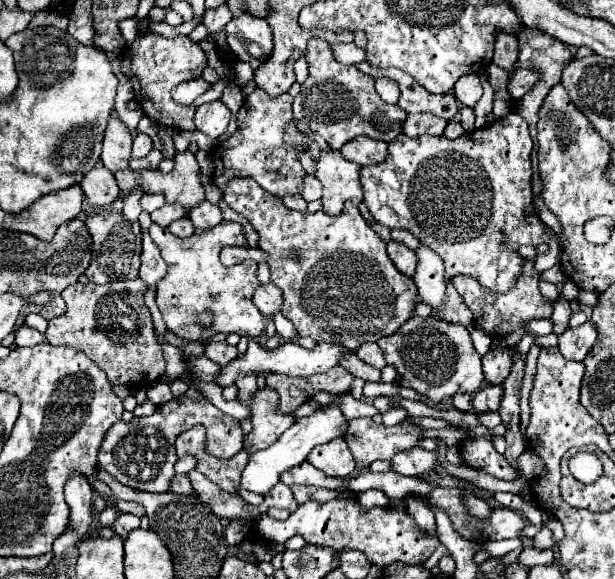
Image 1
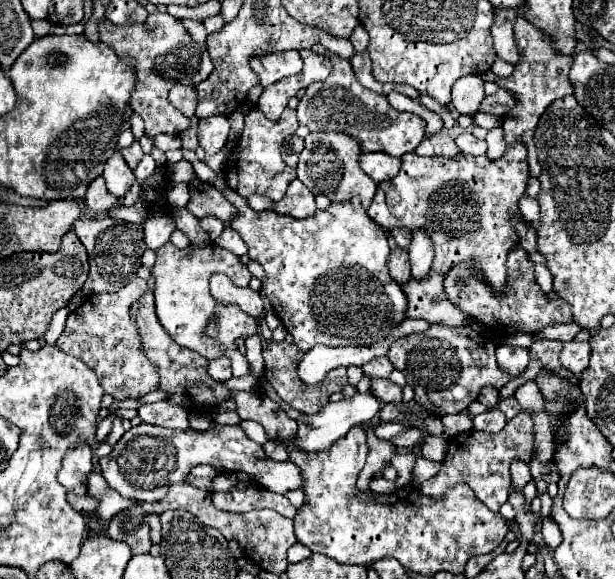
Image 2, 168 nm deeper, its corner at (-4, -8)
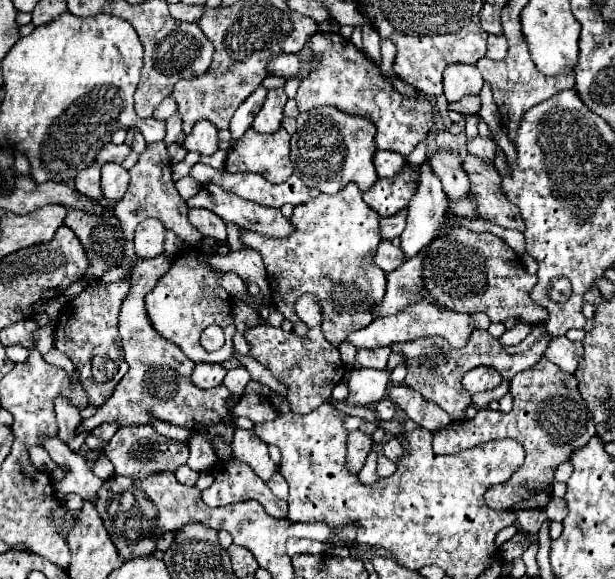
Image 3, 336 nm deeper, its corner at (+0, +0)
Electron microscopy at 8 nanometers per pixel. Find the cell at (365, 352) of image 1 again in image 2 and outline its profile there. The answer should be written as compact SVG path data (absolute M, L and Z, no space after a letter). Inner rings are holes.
M380 356L380 358L374 358L372 362L368 362L366 366L362 366L362 370L366 376L372 376L372 378L388 378L390 372L394 370L394 366L388 362L386 356Z

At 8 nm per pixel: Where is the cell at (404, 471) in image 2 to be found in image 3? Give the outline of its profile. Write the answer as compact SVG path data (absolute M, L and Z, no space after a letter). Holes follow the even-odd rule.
M390 438L390 440L384 444L382 454L384 454L388 460L396 462L396 460L402 456L402 444L400 444L400 440L398 440L398 438Z

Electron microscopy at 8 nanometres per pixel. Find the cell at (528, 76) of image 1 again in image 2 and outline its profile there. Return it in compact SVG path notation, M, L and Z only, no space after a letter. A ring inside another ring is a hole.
M500 90L492 96L486 96L484 102L480 104L480 112L490 112L496 116L506 116L514 108L514 94L510 90Z

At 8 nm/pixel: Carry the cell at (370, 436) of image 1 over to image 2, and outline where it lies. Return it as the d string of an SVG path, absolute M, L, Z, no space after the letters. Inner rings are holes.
M370 424L364 430L366 430L366 438L368 438L368 458L366 458L362 472L358 474L356 486L358 486L358 490L368 492L372 478L376 478L376 474L390 464L390 458L396 454L396 446L392 442L376 436L376 432L374 432L376 424Z

